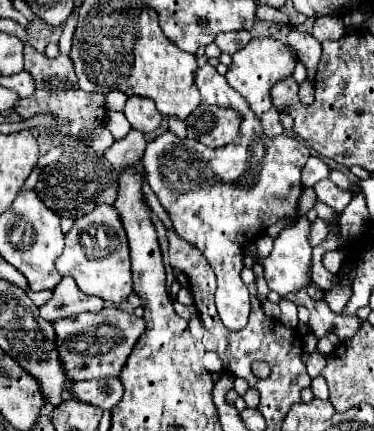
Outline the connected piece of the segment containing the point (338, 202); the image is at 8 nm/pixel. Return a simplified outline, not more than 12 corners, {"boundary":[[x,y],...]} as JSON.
{"boundary":[[329,179],[315,185],[317,199],[341,213],[351,193]]}

